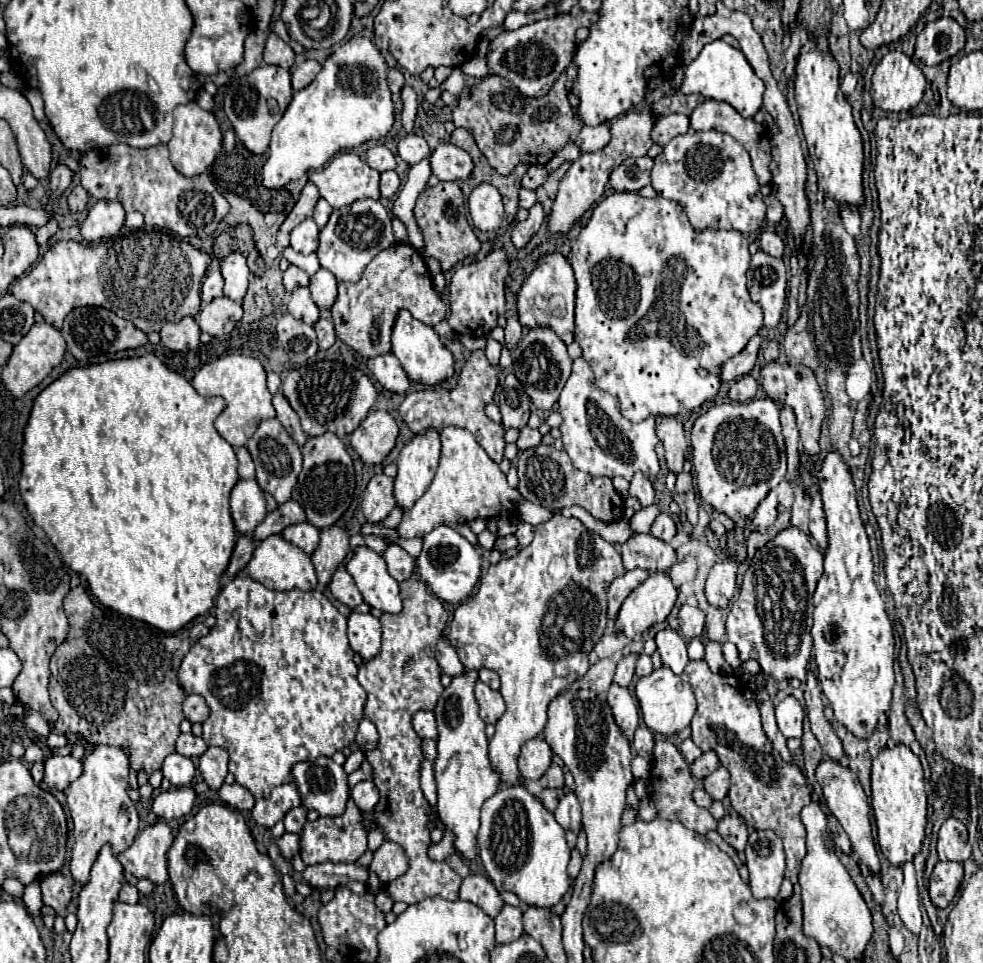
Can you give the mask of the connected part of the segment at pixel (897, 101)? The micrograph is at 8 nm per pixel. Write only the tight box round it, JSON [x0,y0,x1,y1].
[870,50,924,112]

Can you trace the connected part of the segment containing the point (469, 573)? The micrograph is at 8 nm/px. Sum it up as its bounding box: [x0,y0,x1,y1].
[416,526,482,604]

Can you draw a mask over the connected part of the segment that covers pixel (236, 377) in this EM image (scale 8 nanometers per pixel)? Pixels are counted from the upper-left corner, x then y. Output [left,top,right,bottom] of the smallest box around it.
[192,354,276,448]

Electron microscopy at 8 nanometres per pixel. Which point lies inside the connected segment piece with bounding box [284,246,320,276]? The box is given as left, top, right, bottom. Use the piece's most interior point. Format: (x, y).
(308, 262)

